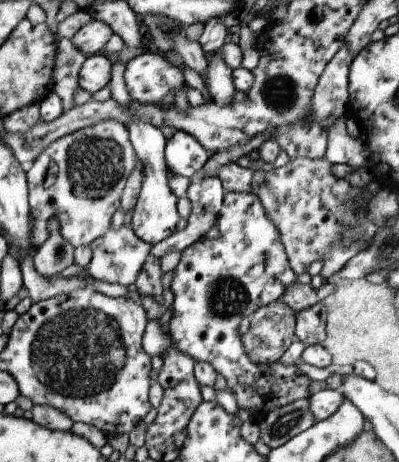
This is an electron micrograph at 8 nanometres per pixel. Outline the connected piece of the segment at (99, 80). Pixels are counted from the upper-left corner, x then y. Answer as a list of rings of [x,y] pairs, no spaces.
[[[103,52],[89,55],[80,68],[77,86],[90,95],[98,92],[108,84],[110,68],[111,63]]]

